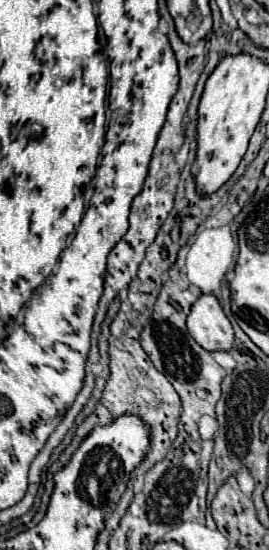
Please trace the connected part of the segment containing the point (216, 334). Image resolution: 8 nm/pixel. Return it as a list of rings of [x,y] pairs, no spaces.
[[[202,293],[188,315],[188,331],[206,351],[230,351],[234,329],[212,293]]]

